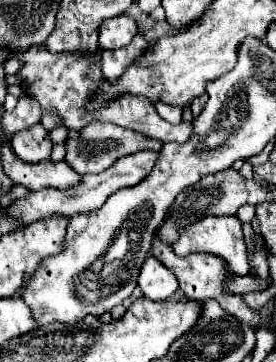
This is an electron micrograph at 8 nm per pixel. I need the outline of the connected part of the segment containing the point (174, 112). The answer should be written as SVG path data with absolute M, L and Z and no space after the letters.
M157 103L159 107L157 107L157 113L165 119L165 121L169 121L169 123L179 123L179 119L181 119L181 109L179 107L175 107L175 105L167 105L167 103Z

